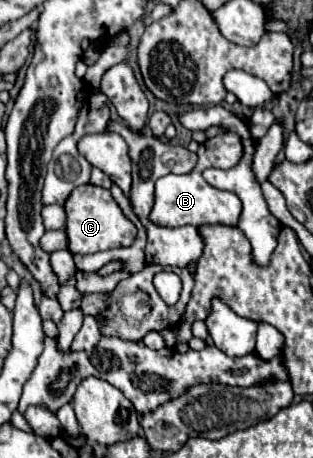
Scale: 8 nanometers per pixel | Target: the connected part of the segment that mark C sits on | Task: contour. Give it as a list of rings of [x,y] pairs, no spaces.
[[[95,184],[77,186],[65,202],[65,212],[67,212],[65,232],[69,238],[69,250],[73,254],[95,254],[101,250],[123,248],[131,246],[131,242],[135,242],[137,238],[137,228],[119,210],[119,204],[111,198],[111,192]]]

